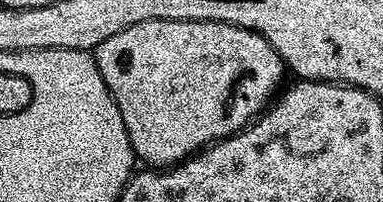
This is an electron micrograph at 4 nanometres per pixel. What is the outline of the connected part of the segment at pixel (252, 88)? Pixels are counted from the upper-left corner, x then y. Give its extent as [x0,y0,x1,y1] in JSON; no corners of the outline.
[94,20,286,170]

